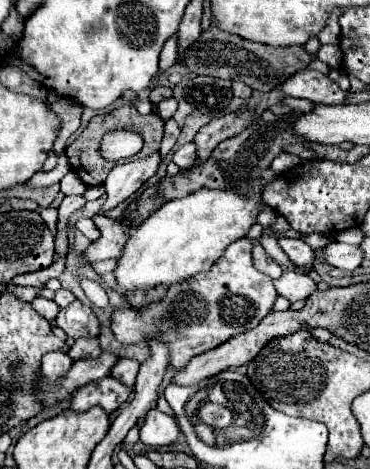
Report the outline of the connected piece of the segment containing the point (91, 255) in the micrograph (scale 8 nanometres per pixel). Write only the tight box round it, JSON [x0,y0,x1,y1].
[83,216,133,262]

